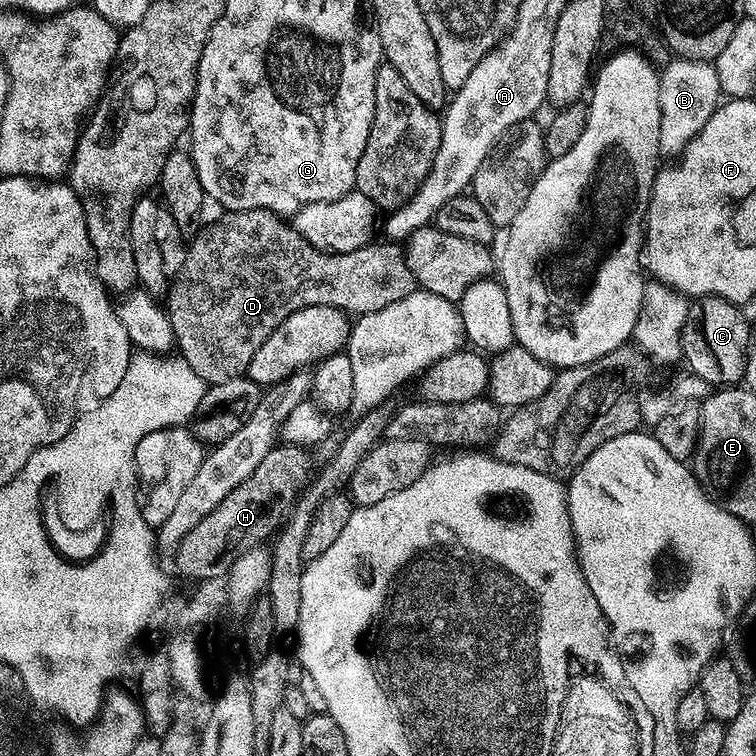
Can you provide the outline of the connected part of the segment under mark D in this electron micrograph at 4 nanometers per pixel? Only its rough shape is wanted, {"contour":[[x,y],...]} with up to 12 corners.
{"contour":[[265,208],[191,237],[166,292],[208,386],[306,306],[331,252]]}

